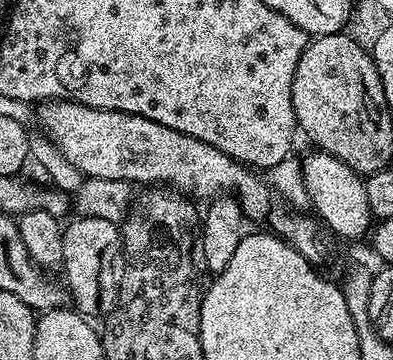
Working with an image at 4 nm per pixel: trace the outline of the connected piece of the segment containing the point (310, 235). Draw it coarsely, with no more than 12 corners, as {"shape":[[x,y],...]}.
{"shape":[[71,99],[37,119],[83,176],[165,185],[195,201],[233,193],[309,263],[317,218],[257,170],[148,117]]}

